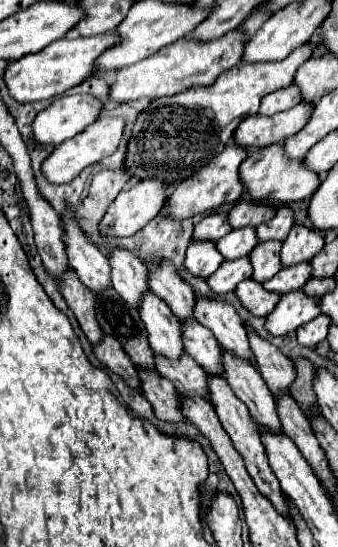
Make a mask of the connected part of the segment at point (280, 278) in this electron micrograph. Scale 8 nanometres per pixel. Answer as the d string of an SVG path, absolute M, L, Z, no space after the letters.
M303 261L303 265L291 265L291 269L283 267L275 277L265 281L263 287L267 291L275 291L275 293L283 295L293 289L301 289L309 277L311 277L311 265L307 261Z

